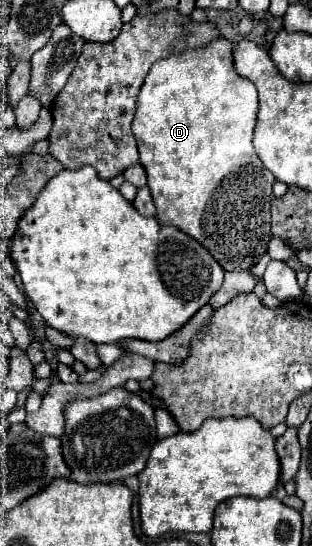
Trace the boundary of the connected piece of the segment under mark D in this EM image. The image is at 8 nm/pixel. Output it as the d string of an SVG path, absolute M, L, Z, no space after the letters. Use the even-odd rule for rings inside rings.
M215 39L201 51L187 49L157 61L137 95L133 135L139 143L139 163L147 173L147 187L157 207L155 219L197 239L223 271L251 269L265 255L271 239L269 207L275 177L263 167L253 147L257 111L257 89L235 73L233 43L227 39Z

